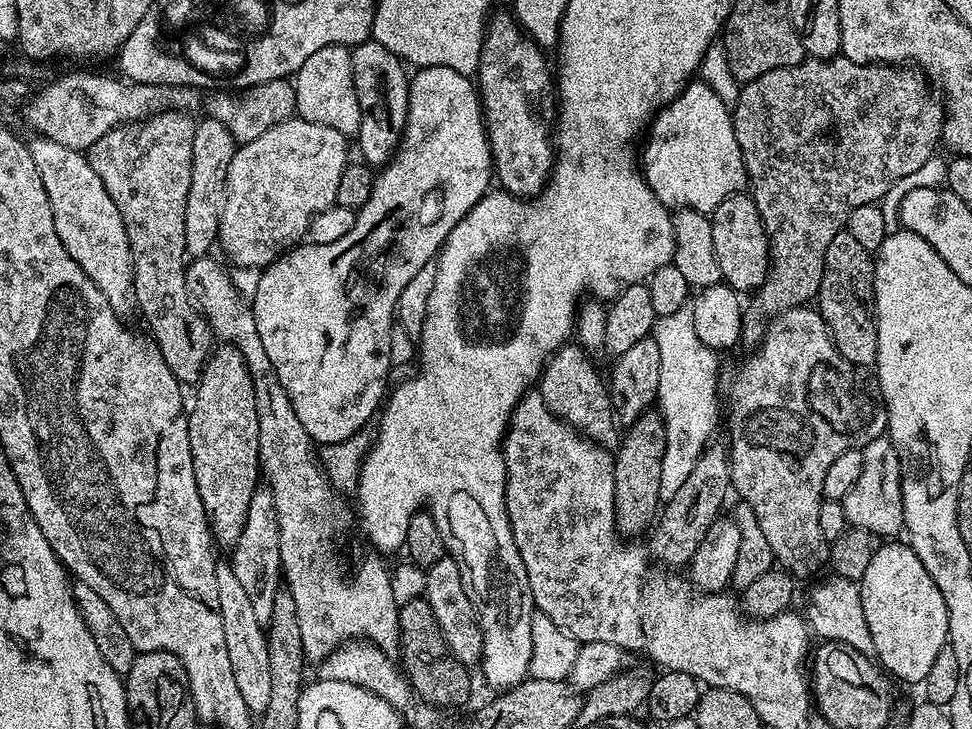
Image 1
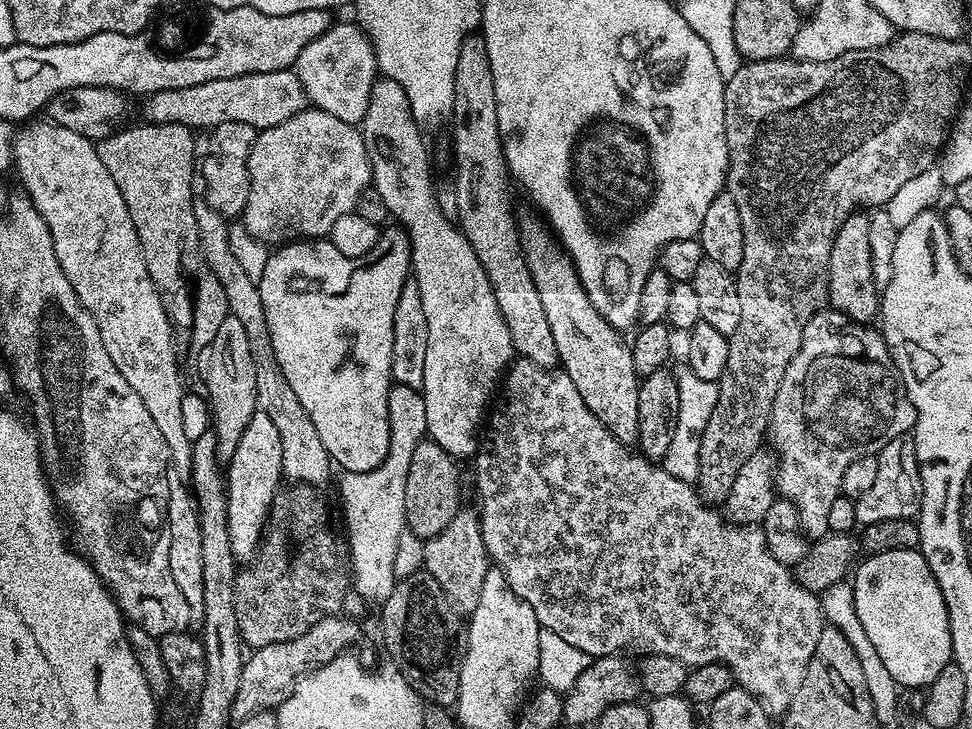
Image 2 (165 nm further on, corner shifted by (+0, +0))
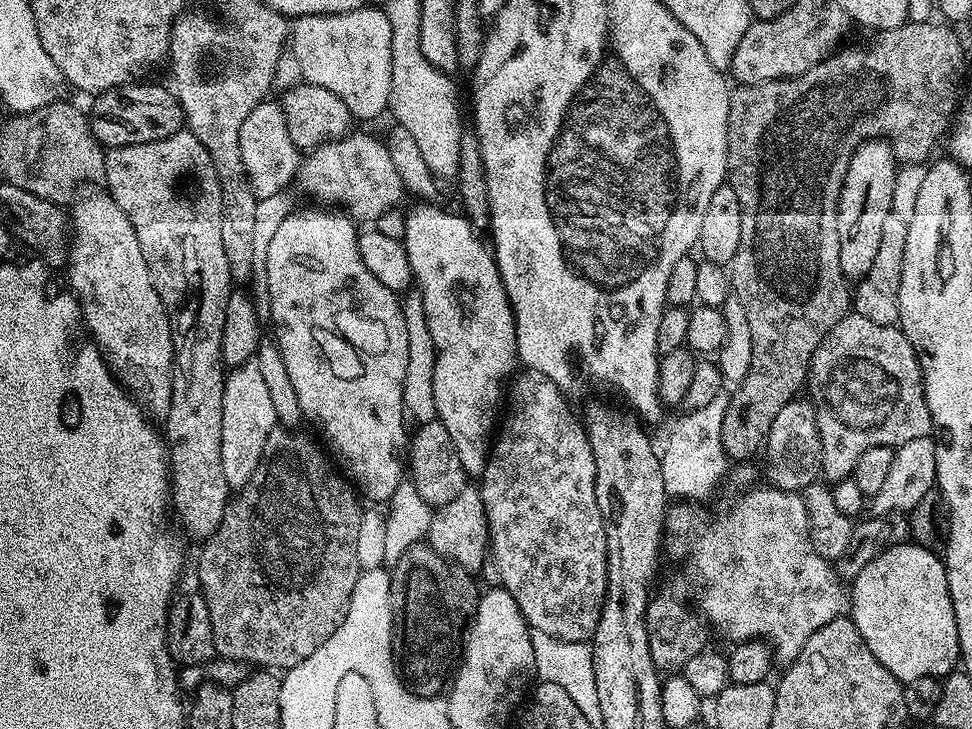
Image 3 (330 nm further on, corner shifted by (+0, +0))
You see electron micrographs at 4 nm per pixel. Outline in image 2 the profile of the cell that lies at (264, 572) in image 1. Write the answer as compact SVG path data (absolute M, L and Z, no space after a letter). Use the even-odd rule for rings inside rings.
M257 410L246 430L242 430L238 450L234 450L226 466L228 529L232 554L237 561L251 561L260 551L260 541L264 539L264 528L268 524L268 512L282 487L283 476L282 438L278 438L278 426L274 426L274 422L270 422L264 412Z

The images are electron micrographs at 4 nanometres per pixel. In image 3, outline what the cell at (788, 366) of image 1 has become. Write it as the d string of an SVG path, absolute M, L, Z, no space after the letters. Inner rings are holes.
M855 314L844 316L828 331L826 338L822 338L818 350L814 350L812 365L808 368L806 392L812 401L812 405L816 408L816 425L820 431L822 450L824 451L822 476L828 482L849 479L854 466L858 462L858 458L862 458L862 454L866 454L866 450L874 450L874 446L890 446L897 449L901 444L914 442L914 438L926 438L927 436L932 436L934 432L930 406L926 406L924 376L920 372L920 359L916 356L916 352L906 338L904 331L898 326L878 326L878 322L870 322L866 318Z

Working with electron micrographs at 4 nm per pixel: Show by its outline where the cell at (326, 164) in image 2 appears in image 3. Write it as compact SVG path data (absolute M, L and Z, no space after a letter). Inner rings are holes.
M355 130L349 131L347 134L340 137L338 140L326 140L323 144L317 144L315 148L311 149L301 159L300 168L296 171L294 179L295 187L300 187L302 191L308 196L317 196L319 203L324 206L339 206L347 215L351 216L353 221L361 222L360 220L368 220L368 222L374 222L381 214L382 210L390 210L397 207L401 203L400 199L406 196L403 180L399 177L398 169L394 166L393 159L390 158L390 150L388 149L383 139L375 140L372 136L367 136L364 132L355 132Z

